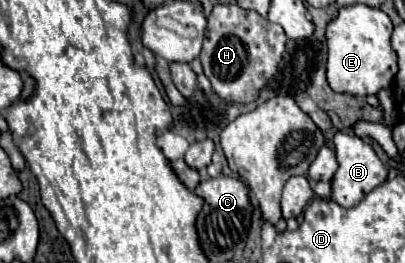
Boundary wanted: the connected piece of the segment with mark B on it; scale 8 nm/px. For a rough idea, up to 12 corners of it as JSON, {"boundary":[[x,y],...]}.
{"boundary":[[353,133],[334,135],[332,201],[354,207],[388,169]]}

